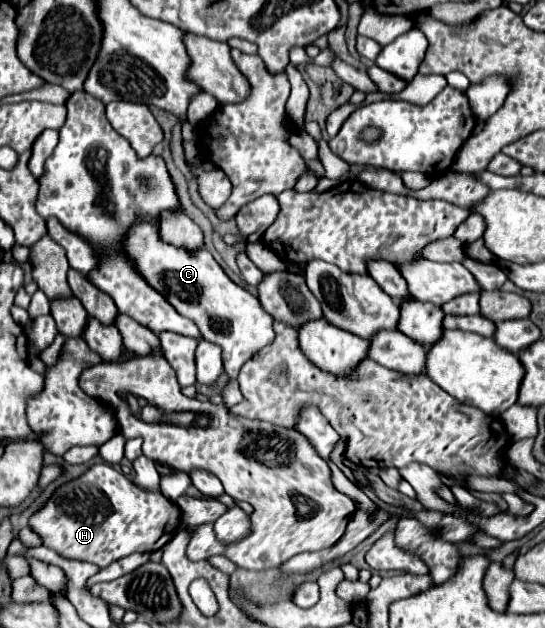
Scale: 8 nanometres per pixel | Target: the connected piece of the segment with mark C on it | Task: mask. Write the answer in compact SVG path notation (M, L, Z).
M136 219L134 227L130 227L130 235L122 239L122 251L128 253L134 269L146 279L146 283L150 283L150 287L158 289L158 293L162 291L162 297L182 317L188 317L196 323L206 341L212 341L222 349L224 373L230 379L222 389L222 401L226 407L242 401L242 393L236 381L240 367L258 349L274 341L272 317L262 309L260 301L236 285L204 247L198 251L186 251L170 243L162 243L156 223Z

